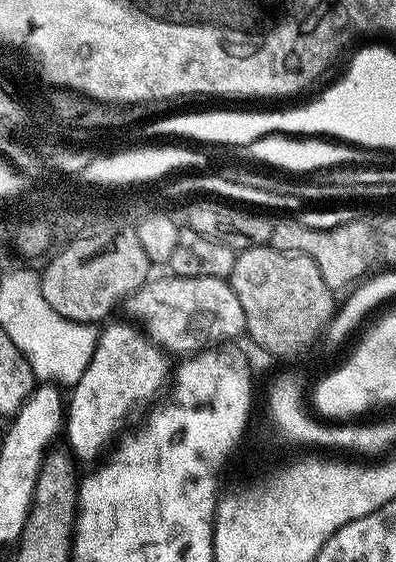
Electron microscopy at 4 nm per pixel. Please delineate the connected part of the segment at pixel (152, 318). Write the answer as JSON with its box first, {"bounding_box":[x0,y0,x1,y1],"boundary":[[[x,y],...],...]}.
{"bounding_box":[124,277,246,356],"boundary":[[[151,277],[124,303],[124,310],[131,314],[129,317],[139,327],[145,328],[164,350],[175,350],[178,356],[189,356],[219,344],[233,343],[230,342],[233,338],[246,334],[244,310],[240,308],[240,300],[236,300],[236,292],[232,292],[227,279],[165,277]]]}

